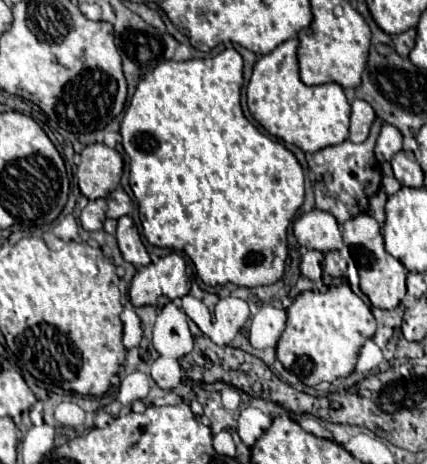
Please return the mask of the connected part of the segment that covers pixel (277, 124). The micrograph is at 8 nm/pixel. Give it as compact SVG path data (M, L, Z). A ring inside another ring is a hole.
M287 40L281 46L277 46L273 52L261 56L257 64L253 66L253 76L247 86L247 106L251 116L271 134L281 138L287 144L299 146L303 152L317 152L319 148L325 148L327 144L341 144L347 138L349 132L349 114L351 106L345 98L345 92L339 84L321 84L321 86L305 86L299 80L299 66L297 66L297 46L299 40Z

